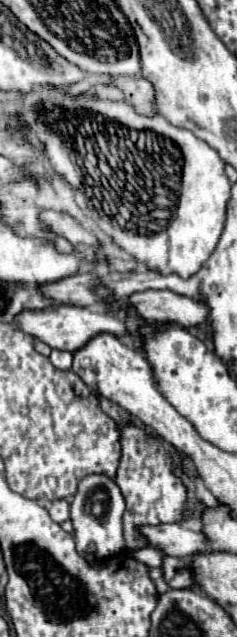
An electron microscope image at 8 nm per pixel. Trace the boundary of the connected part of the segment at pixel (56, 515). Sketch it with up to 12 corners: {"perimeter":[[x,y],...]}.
{"perimeter":[[55,500],[49,508],[53,522],[63,524],[69,518],[67,500]]}

